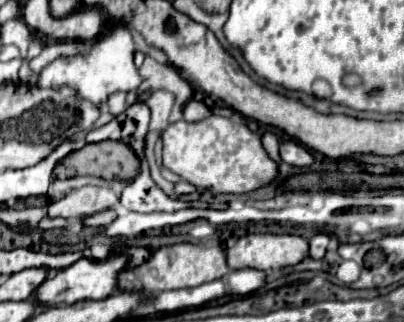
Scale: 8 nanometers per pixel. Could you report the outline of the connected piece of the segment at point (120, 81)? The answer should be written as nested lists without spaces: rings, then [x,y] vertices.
[[[118,25],[112,35],[102,37],[94,45],[90,45],[90,49],[84,55],[58,57],[38,73],[38,87],[58,89],[62,85],[68,85],[76,91],[76,97],[90,101],[98,109],[106,107],[108,97],[112,93],[134,91],[136,85],[140,85],[140,75],[134,65],[134,43],[128,27]]]

